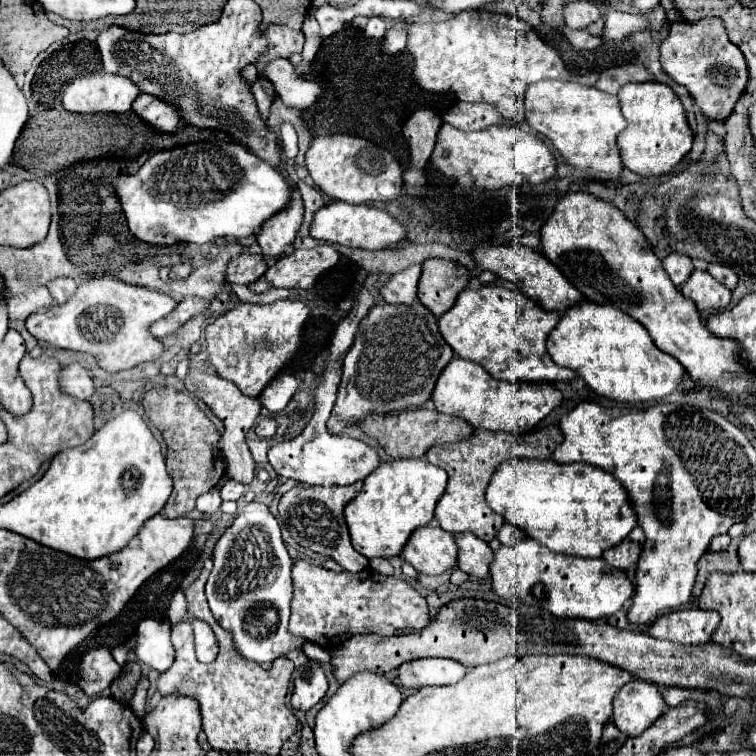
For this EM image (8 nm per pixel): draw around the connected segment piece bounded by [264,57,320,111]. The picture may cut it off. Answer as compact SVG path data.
M284 57L270 61L264 67L264 75L276 85L276 93L283 103L292 109L304 111L320 99L320 85L308 79L298 79L290 61Z

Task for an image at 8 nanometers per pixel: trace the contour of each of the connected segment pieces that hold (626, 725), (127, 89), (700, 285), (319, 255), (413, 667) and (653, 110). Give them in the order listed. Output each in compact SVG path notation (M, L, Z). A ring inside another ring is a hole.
M632 681L614 697L612 723L624 737L634 737L646 731L664 713L662 689L652 683Z
M92 73L80 75L62 91L62 107L74 113L126 113L140 89L124 77Z
M692 271L688 281L680 287L682 295L692 299L700 311L722 311L730 303L730 289L720 285L706 271Z
M320 245L314 249L294 249L290 255L280 257L268 271L250 287L258 293L270 287L302 289L310 291L316 279L332 269L340 261L340 253L330 245Z
M424 657L398 667L400 685L406 689L420 689L428 685L454 685L466 675L468 667L452 659Z
M646 81L624 85L618 93L618 99L622 105L622 115L628 121L626 129L618 135L618 149L624 167L646 177L658 177L676 167L692 149L694 139L680 97L664 83Z

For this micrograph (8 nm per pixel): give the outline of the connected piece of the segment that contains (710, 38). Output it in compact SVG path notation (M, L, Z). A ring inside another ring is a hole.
M704 17L694 25L674 23L668 37L660 43L660 63L664 71L694 97L704 117L710 121L724 121L748 81L748 69L740 49L730 43L726 27L718 17Z

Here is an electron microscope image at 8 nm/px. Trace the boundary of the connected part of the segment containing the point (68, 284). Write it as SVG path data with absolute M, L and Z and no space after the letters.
M54 279L52 283L46 285L48 291L52 293L52 297L62 305L70 299L70 295L76 291L76 283L72 279Z

